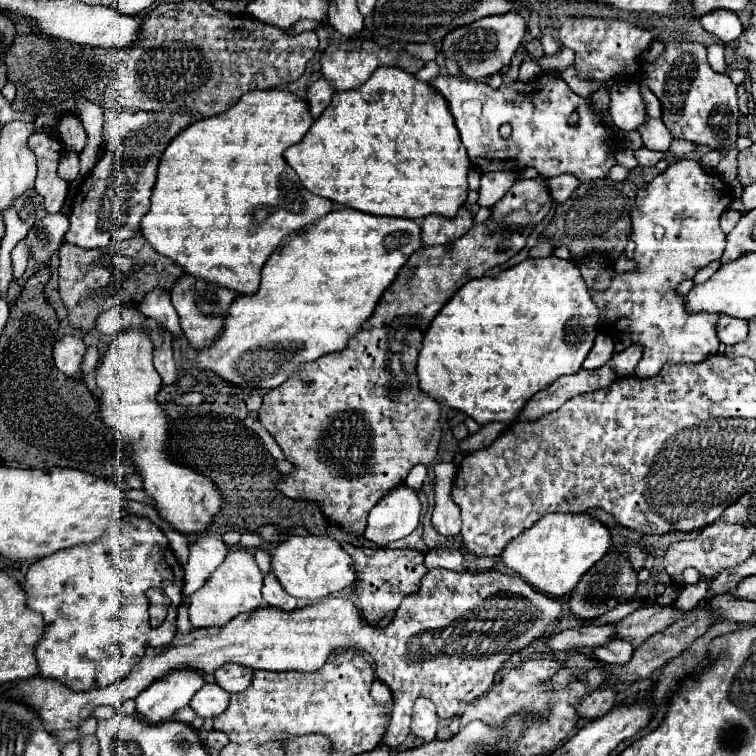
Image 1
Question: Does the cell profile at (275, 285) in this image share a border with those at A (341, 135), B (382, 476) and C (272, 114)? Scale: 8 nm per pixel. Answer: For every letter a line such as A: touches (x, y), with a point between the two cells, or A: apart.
A: touches (382, 216)
B: touches (359, 326)
C: touches (277, 248)

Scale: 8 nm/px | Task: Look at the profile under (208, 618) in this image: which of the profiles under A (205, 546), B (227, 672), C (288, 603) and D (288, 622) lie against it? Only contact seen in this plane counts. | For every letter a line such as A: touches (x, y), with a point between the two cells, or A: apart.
A: touches (211, 572)
B: apart
C: touches (261, 587)
D: touches (227, 622)

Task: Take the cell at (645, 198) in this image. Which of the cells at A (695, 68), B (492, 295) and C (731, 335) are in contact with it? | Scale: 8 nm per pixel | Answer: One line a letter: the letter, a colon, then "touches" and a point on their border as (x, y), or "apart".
A: touches (721, 178)
B: touches (590, 294)
C: touches (715, 330)

